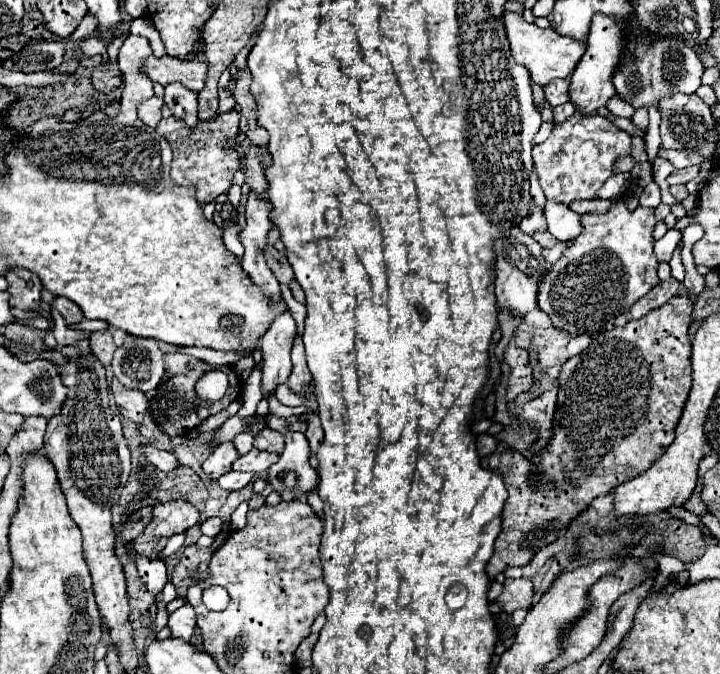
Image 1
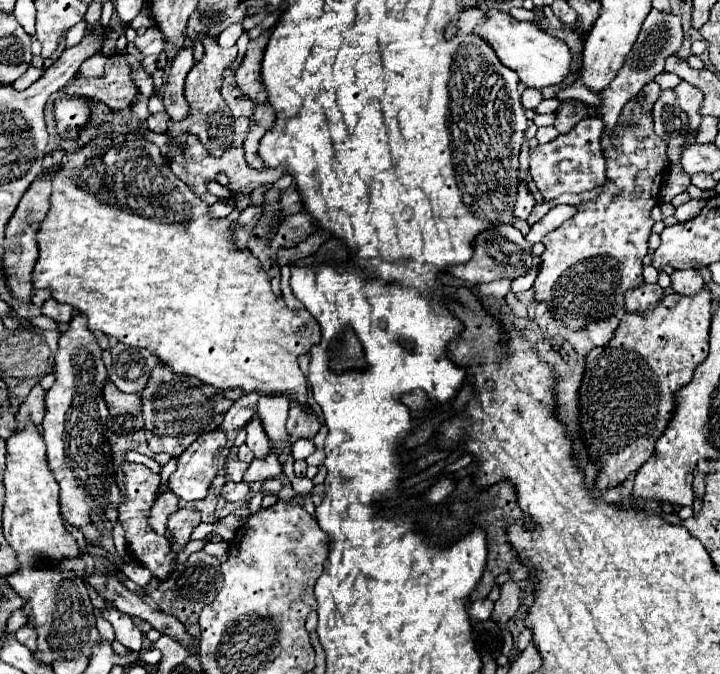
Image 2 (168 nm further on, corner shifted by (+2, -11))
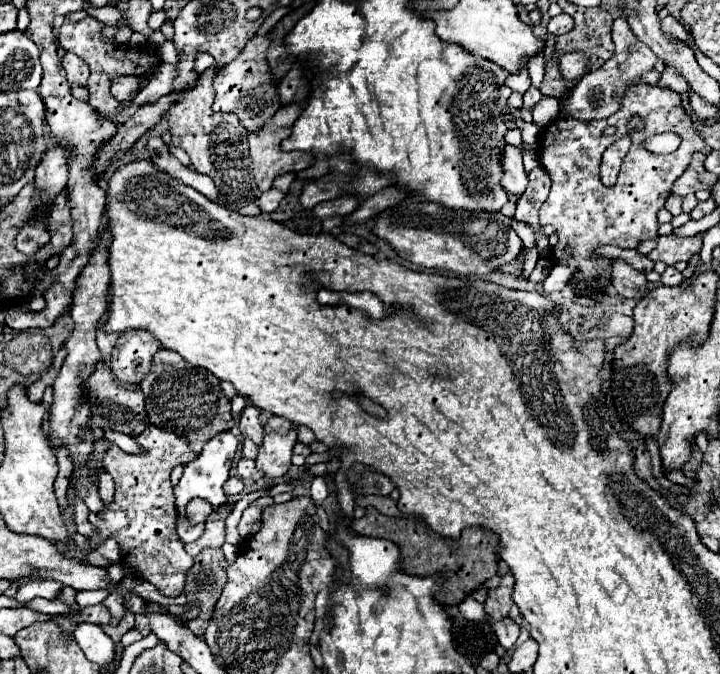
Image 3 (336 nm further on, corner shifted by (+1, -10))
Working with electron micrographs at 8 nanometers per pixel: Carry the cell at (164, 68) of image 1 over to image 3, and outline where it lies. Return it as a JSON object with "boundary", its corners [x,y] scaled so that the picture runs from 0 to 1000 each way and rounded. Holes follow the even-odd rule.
{"boundary":[[[92,77],[86,83],[86,98],[94,110],[94,122],[108,122],[114,128],[119,128],[119,119],[122,119],[122,104],[119,104],[119,95],[100,77]]]}

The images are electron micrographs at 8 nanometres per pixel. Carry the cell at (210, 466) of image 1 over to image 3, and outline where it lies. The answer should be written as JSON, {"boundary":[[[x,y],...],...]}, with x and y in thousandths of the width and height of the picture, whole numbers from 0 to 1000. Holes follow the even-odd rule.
{"boundary":[[[336,680],[333,685],[331,685],[331,691],[328,691],[328,703],[333,706],[333,709],[347,709],[347,712],[361,712],[367,703],[361,703],[358,697],[356,697],[356,688],[353,688],[353,682],[344,682],[344,680]]]}

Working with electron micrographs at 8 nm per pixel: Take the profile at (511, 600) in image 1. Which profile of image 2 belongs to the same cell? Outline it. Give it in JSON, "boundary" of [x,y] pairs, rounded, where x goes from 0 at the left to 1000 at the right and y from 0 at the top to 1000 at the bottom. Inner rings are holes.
{"boundary":[[[704,862],[696,871],[696,886],[688,892],[682,918],[690,924],[704,924],[718,909],[721,901],[724,901],[724,874],[715,862]]]}

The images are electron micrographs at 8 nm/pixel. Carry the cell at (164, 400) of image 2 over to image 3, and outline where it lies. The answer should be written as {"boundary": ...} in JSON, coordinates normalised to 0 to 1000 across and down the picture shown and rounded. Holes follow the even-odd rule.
{"boundary":[[[222,516],[217,522],[211,549],[206,558],[200,558],[194,576],[203,588],[206,623],[228,638],[261,647],[264,665],[272,674],[278,674],[289,650],[297,650],[300,644],[314,641],[325,632],[319,593],[311,588],[306,564],[297,555],[289,555],[289,549],[261,543],[261,537],[250,531],[250,525],[233,516]]]}

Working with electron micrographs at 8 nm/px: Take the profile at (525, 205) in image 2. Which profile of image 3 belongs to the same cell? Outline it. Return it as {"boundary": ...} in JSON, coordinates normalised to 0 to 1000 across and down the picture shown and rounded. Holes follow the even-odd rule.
{"boundary":[[[700,214],[700,264],[694,270],[706,288],[722,291],[733,276],[733,261],[725,246],[725,226],[711,214]]]}

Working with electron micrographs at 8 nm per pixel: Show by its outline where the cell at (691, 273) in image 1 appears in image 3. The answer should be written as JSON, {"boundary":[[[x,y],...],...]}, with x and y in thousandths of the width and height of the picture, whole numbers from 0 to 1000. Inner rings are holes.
{"boundary":[[[925,395],[922,407],[917,409],[917,418],[925,424],[942,424],[947,415],[950,415],[950,409],[936,395]]]}

